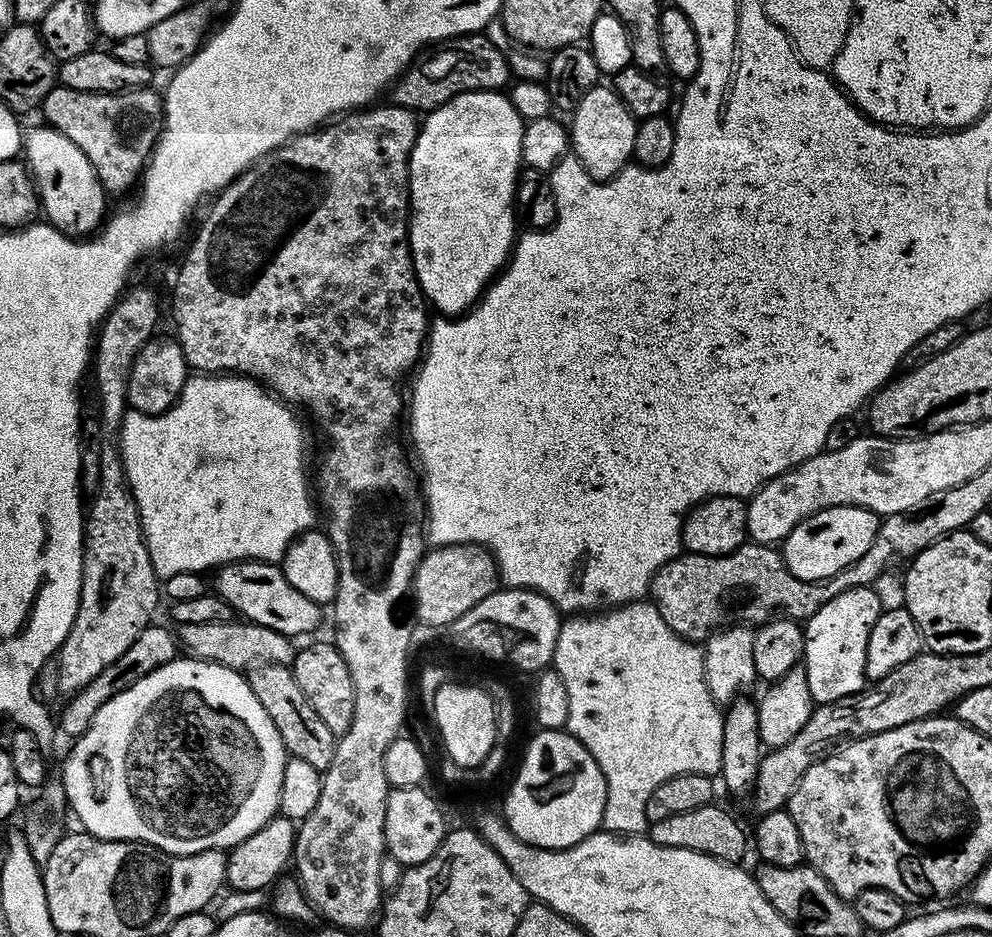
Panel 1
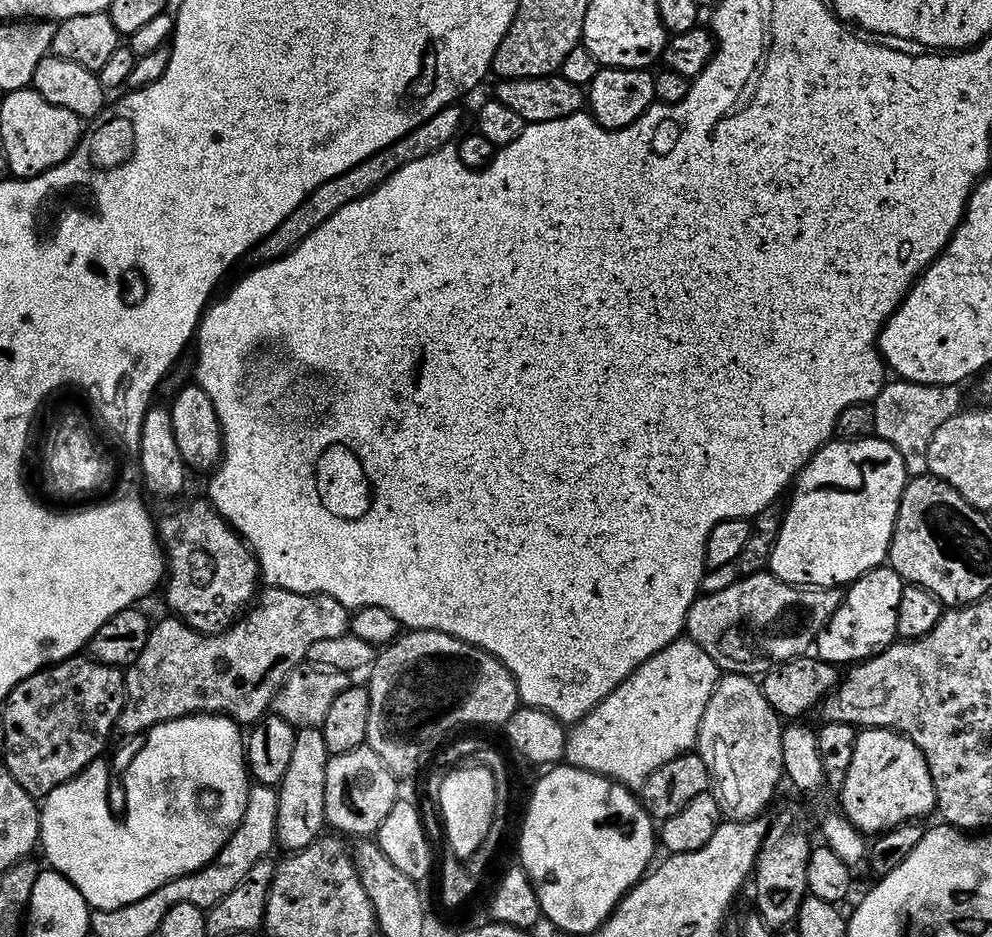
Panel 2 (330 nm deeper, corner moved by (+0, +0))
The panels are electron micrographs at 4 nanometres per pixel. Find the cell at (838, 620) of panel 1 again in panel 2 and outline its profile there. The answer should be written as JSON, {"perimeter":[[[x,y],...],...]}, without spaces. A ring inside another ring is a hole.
{"perimeter":[[[891,566],[871,568],[866,575],[853,580],[847,585],[838,610],[834,610],[823,630],[817,632],[815,655],[828,664],[848,666],[887,648],[897,639],[898,598],[902,598],[905,583]]]}

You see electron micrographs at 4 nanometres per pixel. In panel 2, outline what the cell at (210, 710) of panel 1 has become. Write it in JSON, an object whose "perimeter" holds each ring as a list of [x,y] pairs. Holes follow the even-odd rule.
{"perimeter":[[[193,712],[190,716],[174,718],[154,726],[143,737],[144,745],[132,756],[128,769],[124,772],[124,820],[119,820],[112,813],[108,805],[108,768],[103,759],[90,762],[74,778],[62,782],[54,790],[50,790],[48,796],[43,797],[40,804],[40,838],[39,847],[44,848],[44,856],[51,867],[62,875],[77,888],[82,898],[92,910],[114,910],[126,906],[130,902],[138,902],[138,898],[146,898],[158,886],[170,882],[174,878],[184,876],[187,872],[197,872],[199,868],[206,867],[218,854],[218,850],[230,838],[230,834],[238,826],[242,814],[246,810],[248,790],[250,787],[250,773],[246,763],[246,740],[242,735],[241,725],[229,716],[221,716],[210,712]]]}

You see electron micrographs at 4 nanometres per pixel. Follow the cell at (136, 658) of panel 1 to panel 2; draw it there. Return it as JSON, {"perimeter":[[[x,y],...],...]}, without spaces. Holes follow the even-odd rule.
{"perimeter":[[[275,586],[265,587],[255,603],[220,632],[199,632],[180,618],[171,619],[156,620],[151,625],[142,652],[124,672],[124,705],[116,720],[116,728],[128,736],[139,737],[162,722],[190,716],[193,712],[229,716],[241,726],[251,726],[271,709],[276,691],[283,688],[285,678],[295,668],[305,663],[314,642],[322,638],[338,638],[350,628],[349,609],[338,602],[338,598],[330,598],[321,592],[295,592]]]}

